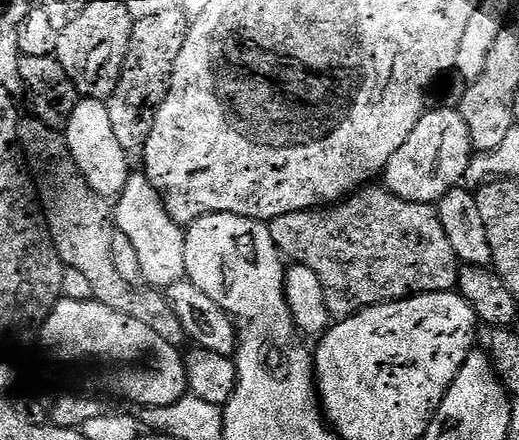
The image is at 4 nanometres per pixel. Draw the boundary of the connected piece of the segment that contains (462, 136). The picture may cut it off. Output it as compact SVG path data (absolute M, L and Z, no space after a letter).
M443 106L437 111L425 111L418 125L414 125L414 133L406 137L402 149L390 157L383 169L383 186L406 201L439 204L440 198L449 189L461 186L468 163L473 157L471 127L467 116L455 106Z

